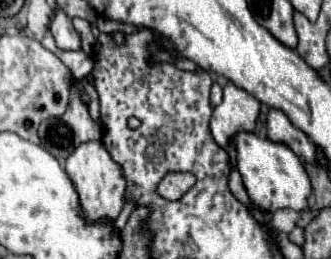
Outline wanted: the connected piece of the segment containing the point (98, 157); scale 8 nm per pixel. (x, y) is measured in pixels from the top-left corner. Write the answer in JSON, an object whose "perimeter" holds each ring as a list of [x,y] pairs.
{"perimeter":[[[88,141],[76,147],[76,151],[66,159],[66,173],[76,185],[76,191],[80,195],[82,211],[86,219],[116,219],[126,203],[126,177],[122,167],[110,157],[102,141]]]}

